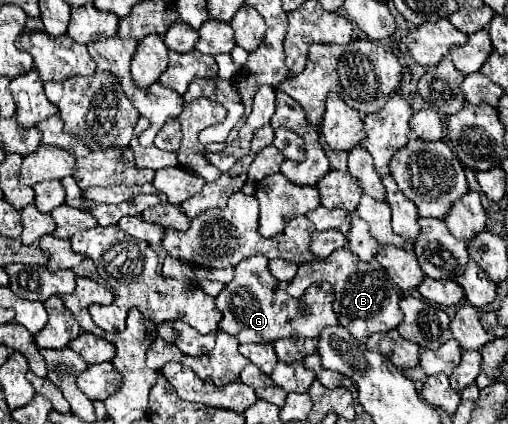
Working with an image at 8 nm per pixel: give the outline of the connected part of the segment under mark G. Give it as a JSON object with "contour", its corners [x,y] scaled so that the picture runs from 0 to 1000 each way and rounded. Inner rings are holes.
{"contour":[[[500,601],[500,606],[484,611],[484,616],[476,616],[476,620],[469,620],[461,658],[425,700],[425,724],[437,733],[433,776],[453,785],[457,795],[465,795],[469,809],[539,809],[547,800],[571,800],[571,795],[587,795],[587,800],[606,795],[610,800],[610,795],[630,790],[634,771],[665,762],[665,752],[661,752],[657,733],[654,733],[657,691],[654,691],[650,667],[618,667],[618,672],[610,672],[594,705],[579,705],[563,686],[547,686],[543,672],[547,672],[547,663],[531,649],[524,606]]]}

